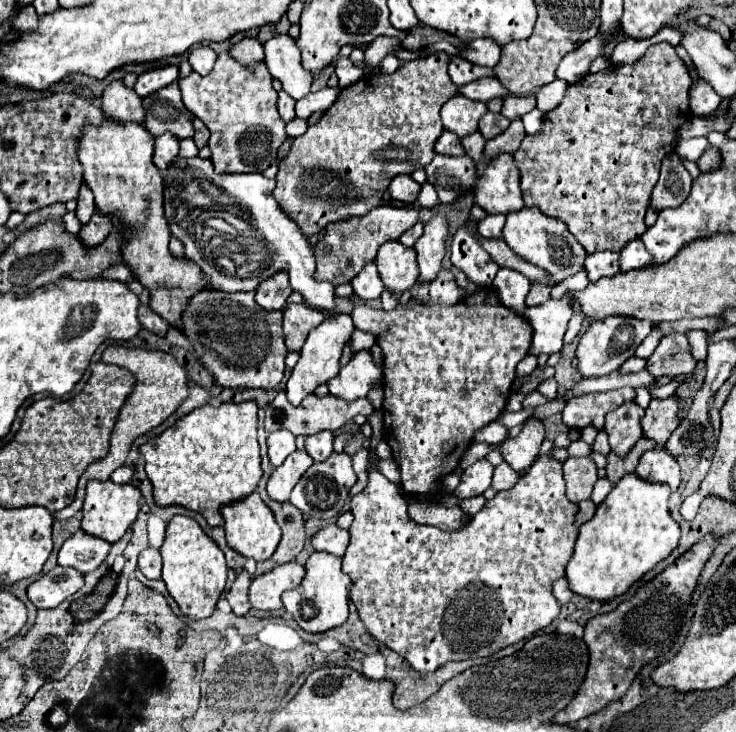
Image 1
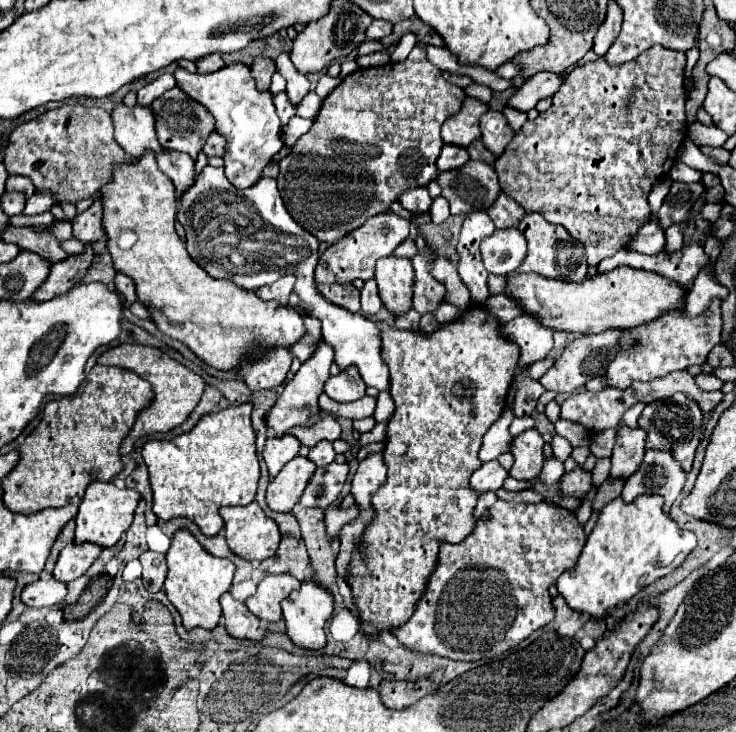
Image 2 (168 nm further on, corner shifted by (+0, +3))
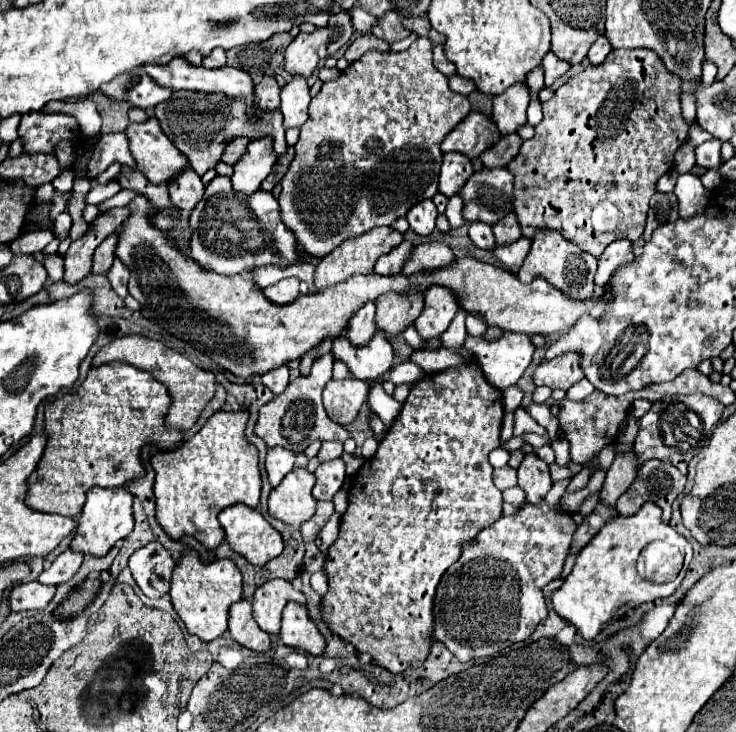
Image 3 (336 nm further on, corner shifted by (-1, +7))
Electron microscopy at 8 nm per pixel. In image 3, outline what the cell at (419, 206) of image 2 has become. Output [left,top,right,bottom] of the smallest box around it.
[407,199,437,235]

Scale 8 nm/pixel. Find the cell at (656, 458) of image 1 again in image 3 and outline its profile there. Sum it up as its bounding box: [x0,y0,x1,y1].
[617,459,687,521]

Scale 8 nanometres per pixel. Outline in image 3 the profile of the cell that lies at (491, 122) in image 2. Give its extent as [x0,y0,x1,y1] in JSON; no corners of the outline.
[481,133,521,167]

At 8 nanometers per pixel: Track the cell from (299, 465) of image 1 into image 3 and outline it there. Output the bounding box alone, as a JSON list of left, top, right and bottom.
[271,467,315,527]

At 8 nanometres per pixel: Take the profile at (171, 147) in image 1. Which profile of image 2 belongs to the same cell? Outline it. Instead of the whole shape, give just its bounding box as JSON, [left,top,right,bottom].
[156,151,196,197]

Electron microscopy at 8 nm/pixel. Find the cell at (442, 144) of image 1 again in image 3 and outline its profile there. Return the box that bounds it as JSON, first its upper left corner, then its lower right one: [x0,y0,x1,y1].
[439,153,473,197]

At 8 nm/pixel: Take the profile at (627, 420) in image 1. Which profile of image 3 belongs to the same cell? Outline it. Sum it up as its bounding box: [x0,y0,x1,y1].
[601,451,639,505]

